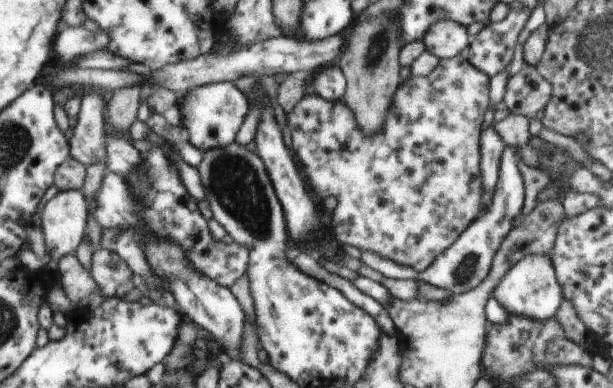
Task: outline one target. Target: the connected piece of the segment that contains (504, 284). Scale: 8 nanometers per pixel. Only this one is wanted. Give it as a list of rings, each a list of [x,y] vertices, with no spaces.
[[[528,254],[517,262],[502,278],[502,282],[494,289],[492,296],[509,314],[526,316],[532,320],[550,320],[555,318],[556,310],[563,300],[562,288],[558,284],[550,254]]]

